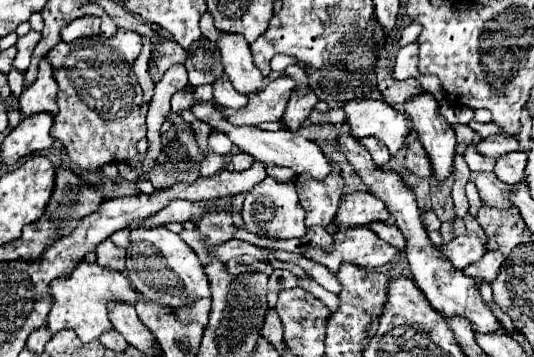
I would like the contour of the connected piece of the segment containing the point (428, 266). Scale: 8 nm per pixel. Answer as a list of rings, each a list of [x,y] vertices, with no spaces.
[[[343,135],[343,137],[335,139],[335,145],[347,157],[347,161],[355,167],[357,175],[363,179],[363,183],[369,187],[369,191],[375,197],[383,199],[383,203],[387,203],[387,209],[391,213],[391,221],[403,231],[403,235],[407,239],[405,255],[407,255],[409,267],[413,271],[415,285],[423,291],[423,295],[427,297],[431,307],[445,317],[465,317],[471,323],[475,333],[499,331],[501,321],[491,313],[489,305],[481,299],[473,278],[467,277],[462,271],[456,271],[455,277],[455,271],[451,271],[451,263],[443,263],[443,259],[439,259],[439,249],[431,247],[431,241],[427,239],[427,231],[425,231],[423,221],[421,221],[421,211],[417,207],[415,195],[409,187],[405,187],[405,183],[401,181],[401,175],[395,171],[381,171],[379,167],[375,167],[369,151],[365,151],[361,147],[361,143],[351,135]]]

